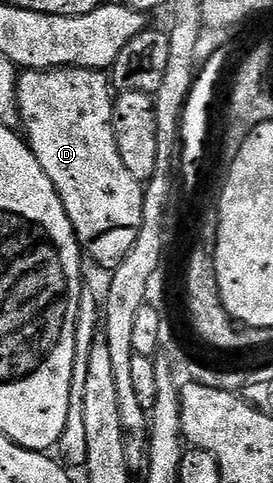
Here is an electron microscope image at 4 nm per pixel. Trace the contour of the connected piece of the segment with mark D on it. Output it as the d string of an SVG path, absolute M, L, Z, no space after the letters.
M95 68L24 70L18 76L16 108L24 123L22 135L50 182L54 182L81 249L108 269L115 269L130 254L144 222L144 184L126 170L122 154L118 154L112 125L113 103L114 89L109 77Z

